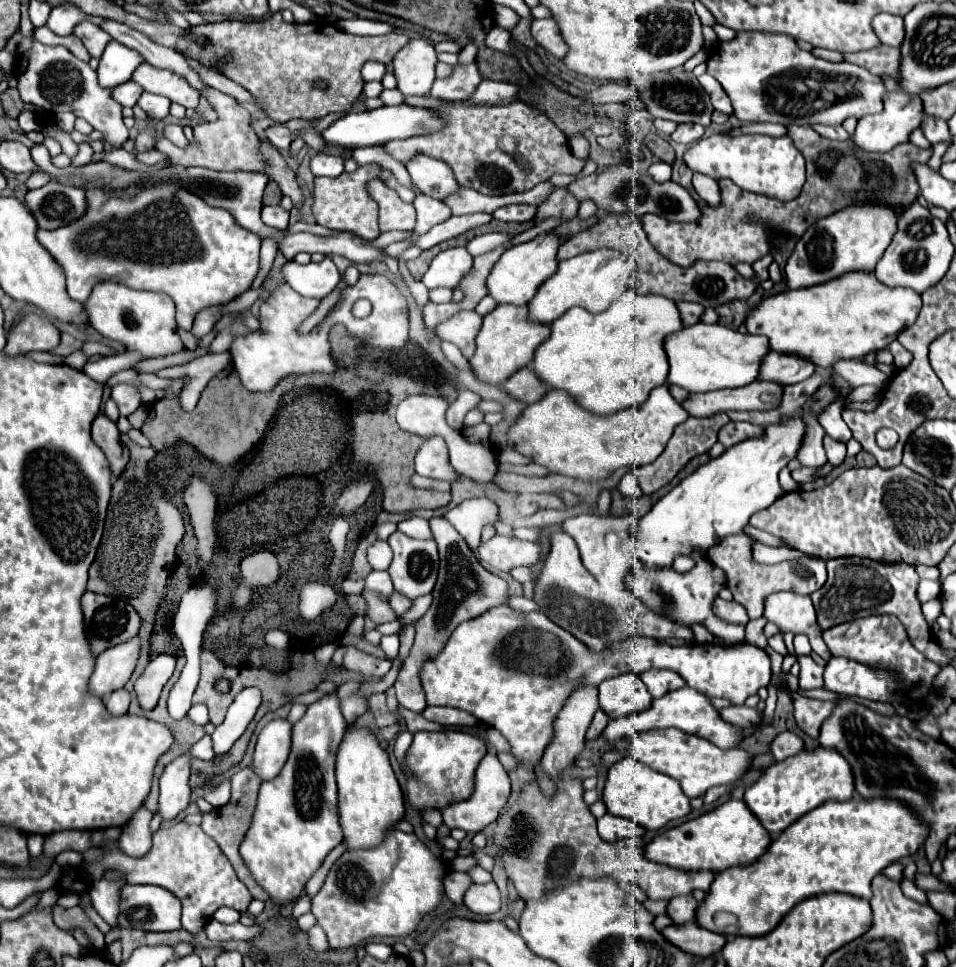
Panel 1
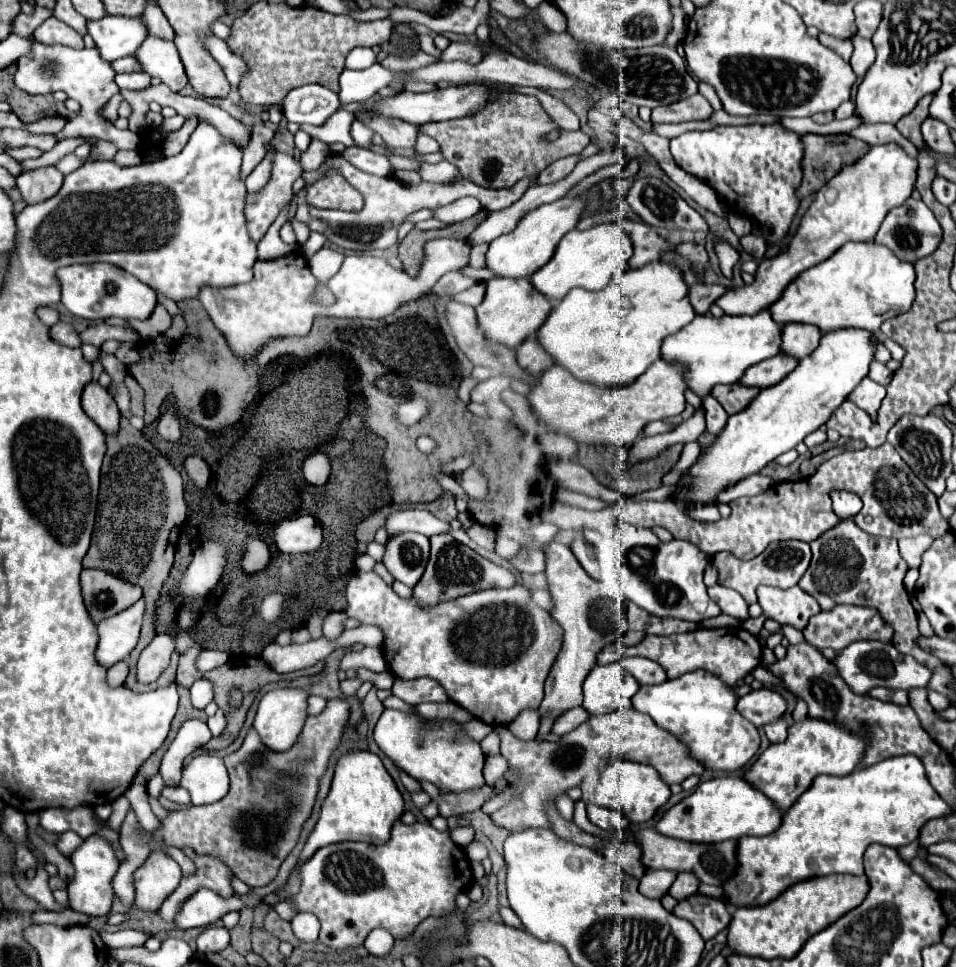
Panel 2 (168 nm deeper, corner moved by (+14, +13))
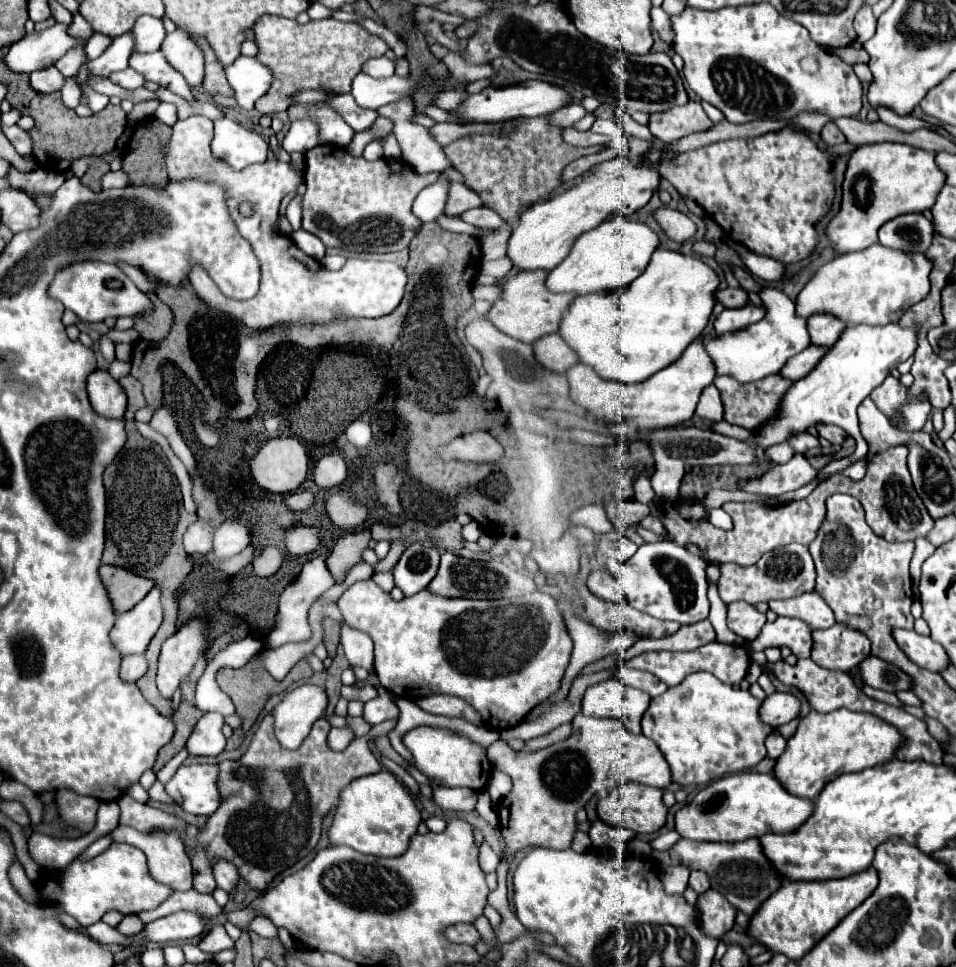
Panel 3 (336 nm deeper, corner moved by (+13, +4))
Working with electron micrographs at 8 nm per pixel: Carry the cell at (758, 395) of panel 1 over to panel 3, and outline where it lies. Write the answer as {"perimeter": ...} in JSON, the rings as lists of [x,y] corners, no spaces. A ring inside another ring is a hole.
{"perimeter":[[[809,345],[807,349],[803,349],[801,353],[797,353],[795,357],[791,357],[791,361],[787,361],[787,365],[779,371],[779,375],[783,379],[789,379],[789,381],[799,381],[801,377],[805,377],[815,365],[817,361],[827,353],[825,347],[815,347],[815,345]]]}

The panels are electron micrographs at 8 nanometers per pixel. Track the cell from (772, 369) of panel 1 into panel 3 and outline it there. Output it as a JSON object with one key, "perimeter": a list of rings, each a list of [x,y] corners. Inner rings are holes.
{"perimeter":[[[823,313],[807,319],[807,331],[809,331],[811,343],[819,347],[831,347],[839,339],[843,329],[845,329],[843,321],[835,317],[827,317]]]}

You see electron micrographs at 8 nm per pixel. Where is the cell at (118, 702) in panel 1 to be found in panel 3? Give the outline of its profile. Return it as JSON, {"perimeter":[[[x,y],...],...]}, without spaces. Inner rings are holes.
{"perimeter":[[[129,655],[123,657],[121,661],[121,669],[119,669],[119,677],[127,683],[135,683],[137,679],[141,679],[147,671],[147,661],[145,655]]]}

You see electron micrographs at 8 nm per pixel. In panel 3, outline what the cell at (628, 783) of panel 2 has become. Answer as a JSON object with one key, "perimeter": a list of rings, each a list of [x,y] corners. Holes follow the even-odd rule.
{"perimeter":[[[627,781],[623,785],[611,789],[605,801],[599,801],[597,813],[599,813],[599,819],[609,825],[617,825],[617,827],[623,827],[623,829],[629,829],[635,833],[643,833],[643,835],[655,833],[665,825],[665,819],[667,819],[667,807],[665,807],[661,795],[663,795],[663,791],[643,785],[643,799],[639,799],[641,785],[635,785],[635,781],[631,781],[631,783]]]}

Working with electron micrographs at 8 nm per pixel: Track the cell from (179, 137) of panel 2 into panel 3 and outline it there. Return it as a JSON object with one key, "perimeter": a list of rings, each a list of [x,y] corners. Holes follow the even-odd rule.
{"perimeter":[[[155,51],[155,53],[135,53],[129,61],[129,67],[133,67],[137,73],[141,73],[147,81],[155,81],[161,87],[185,97],[188,102],[194,102],[191,95],[189,85],[185,83],[185,79],[165,61],[163,53]]]}

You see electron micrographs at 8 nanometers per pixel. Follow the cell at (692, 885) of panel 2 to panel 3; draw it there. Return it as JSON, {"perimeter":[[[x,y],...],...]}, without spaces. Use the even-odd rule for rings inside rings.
{"perimeter":[[[691,871],[689,887],[691,887],[695,893],[705,893],[705,891],[709,889],[709,877],[707,877],[703,871]]]}

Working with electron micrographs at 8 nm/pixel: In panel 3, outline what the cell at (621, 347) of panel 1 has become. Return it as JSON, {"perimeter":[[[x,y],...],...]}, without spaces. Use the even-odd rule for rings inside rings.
{"perimeter":[[[657,249],[645,273],[641,273],[631,285],[611,293],[591,293],[575,297],[569,305],[569,311],[561,319],[559,335],[575,351],[579,363],[593,367],[601,379],[619,383],[639,383],[677,361],[685,347],[701,335],[715,305],[717,285],[719,279],[713,269],[709,269],[697,257]]]}

